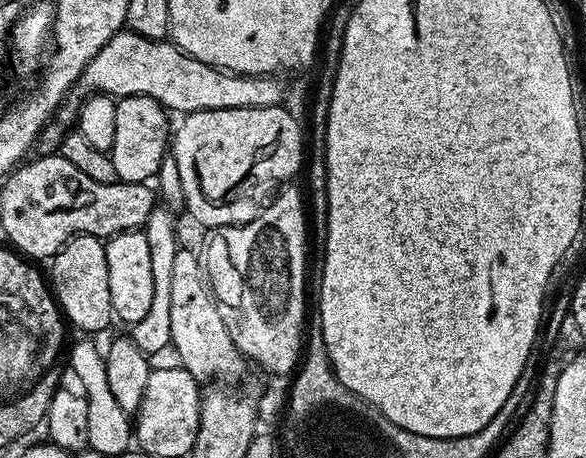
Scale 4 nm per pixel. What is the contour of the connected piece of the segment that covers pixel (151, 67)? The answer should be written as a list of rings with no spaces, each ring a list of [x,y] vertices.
[[[120,31],[106,43],[97,55],[86,64],[79,80],[82,94],[105,93],[111,98],[150,97],[155,99],[167,111],[173,109],[177,115],[195,111],[215,111],[216,109],[234,109],[235,107],[271,107],[284,102],[285,89],[273,75],[252,77],[246,73],[227,73],[214,65],[203,63],[182,49],[178,49],[172,40],[152,41],[141,35]]]

